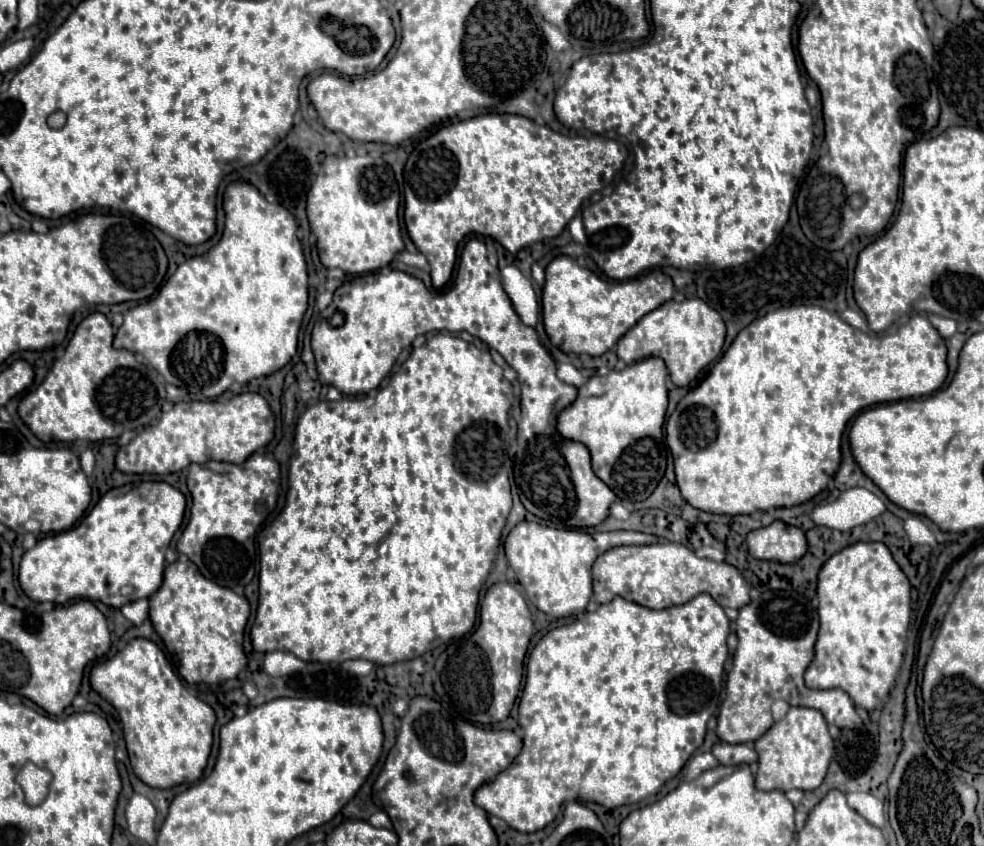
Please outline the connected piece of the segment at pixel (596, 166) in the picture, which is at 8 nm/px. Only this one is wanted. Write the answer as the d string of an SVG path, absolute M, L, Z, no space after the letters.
M478 115L442 127L438 133L418 143L404 167L404 223L410 239L430 263L432 285L444 287L452 277L457 246L470 233L496 239L510 253L558 237L584 199L612 183L616 169L622 169L628 149L624 143L601 135L566 137L546 125L536 125L520 115Z

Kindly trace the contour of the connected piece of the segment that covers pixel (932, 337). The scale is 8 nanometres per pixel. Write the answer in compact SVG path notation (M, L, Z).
M798 305L798 307L782 307L776 309L762 319L756 319L748 327L744 327L730 349L722 355L722 359L712 367L710 375L692 389L676 407L676 411L670 415L666 423L666 443L674 457L676 467L676 482L684 501L688 501L692 507L716 513L716 515L752 515L754 511L768 511L772 507L794 507L804 501L810 501L820 491L828 487L830 477L838 471L842 461L842 433L848 425L848 421L864 407L884 403L884 401L898 401L898 399L910 399L910 397L922 397L938 391L946 377L948 377L948 363L946 363L946 343L940 337L940 333L932 327L928 317L914 315L906 325L898 327L896 331L890 331L886 335L866 335L846 321L840 319L838 313L816 307L816 305Z

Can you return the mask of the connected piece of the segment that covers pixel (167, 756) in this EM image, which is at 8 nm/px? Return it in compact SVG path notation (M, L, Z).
M134 639L126 645L126 649L116 653L116 657L96 663L90 671L90 685L118 711L124 725L130 765L138 779L142 779L154 789L170 789L182 783L194 783L202 777L212 749L212 729L216 723L216 715L208 703L188 693L188 689L172 671L172 665L168 663L166 655L154 641Z

